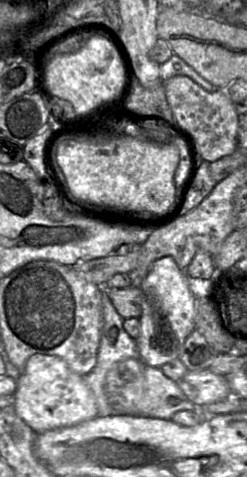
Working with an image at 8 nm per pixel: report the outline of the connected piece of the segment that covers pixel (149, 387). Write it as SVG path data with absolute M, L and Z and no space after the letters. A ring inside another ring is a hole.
M106 289L102 290L102 319L96 366L84 376L97 401L97 417L127 415L171 419L178 411L197 408L190 400L183 401L186 395L160 368L142 361L135 339L123 328L124 318L113 306ZM113 327L118 329L118 334L111 340L110 329Z

